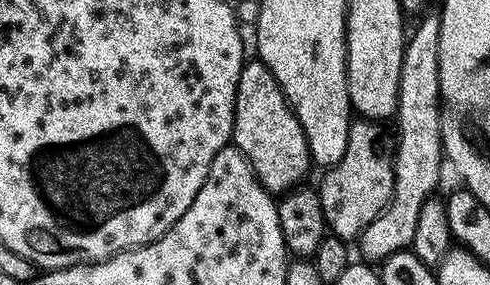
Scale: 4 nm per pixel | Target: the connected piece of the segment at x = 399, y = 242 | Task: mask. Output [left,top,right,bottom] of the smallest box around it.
[358,17,446,262]

